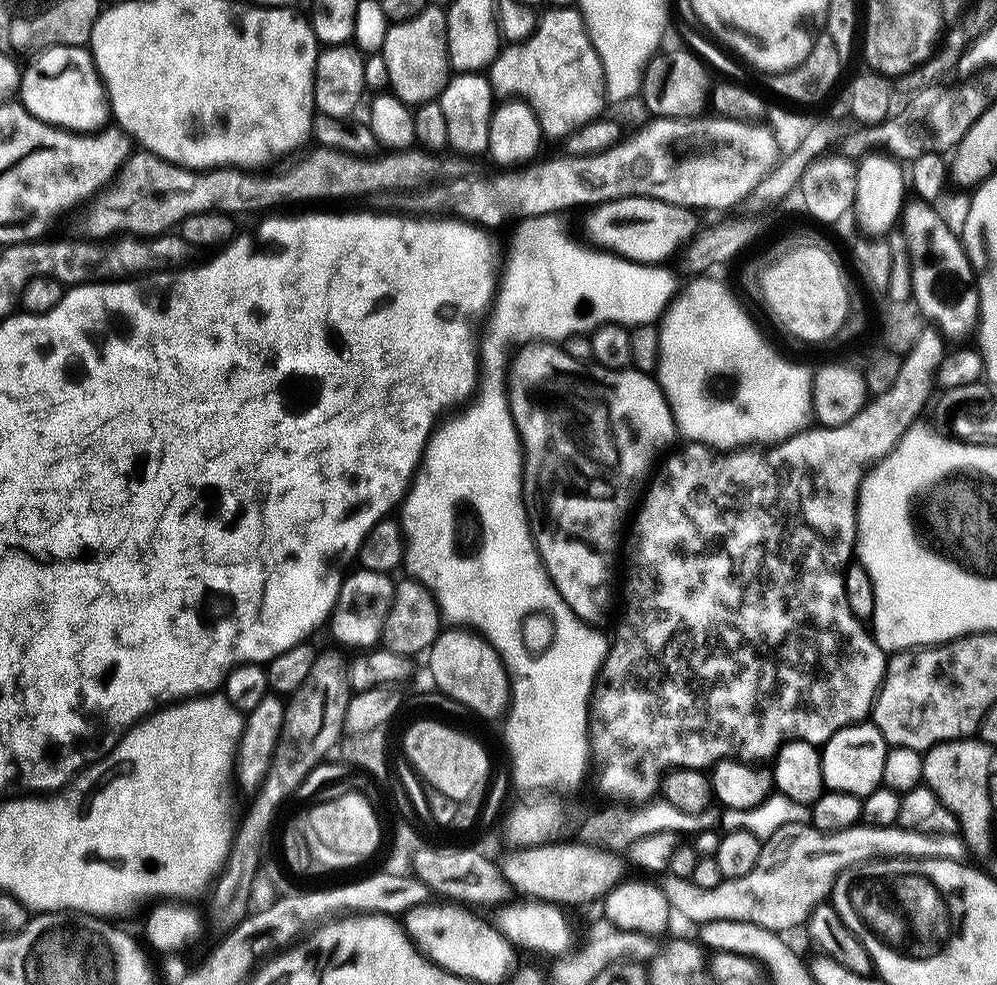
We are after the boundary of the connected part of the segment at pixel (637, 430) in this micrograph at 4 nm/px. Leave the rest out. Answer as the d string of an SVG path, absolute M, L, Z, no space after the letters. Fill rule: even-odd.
M531 342L523 345L511 357L507 372L506 407L510 410L516 432L520 435L520 450L524 459L524 504L528 508L528 527L532 533L532 541L536 544L538 554L550 574L550 582L554 582L558 594L562 594L566 606L570 606L570 610L574 610L578 618L596 626L607 614L608 603L612 600L612 584L608 579L612 576L612 563L616 560L616 543L620 540L620 527L623 526L624 519L626 519L625 524L629 519L646 481L653 475L654 465L677 443L675 440L678 440L678 433L672 411L664 397L664 391L649 373L637 372L630 366L604 368L595 362L588 362L584 368L583 362L580 361L583 359L579 355L571 351L570 353L563 352L560 348L563 347L559 343Z

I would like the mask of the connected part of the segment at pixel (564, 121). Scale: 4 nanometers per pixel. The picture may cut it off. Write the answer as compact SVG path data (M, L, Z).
M549 7L548 13L541 15L536 21L536 33L520 44L508 44L501 47L496 59L488 65L486 75L492 84L493 93L500 98L523 100L534 110L538 118L538 126L545 137L563 141L586 126L591 120L601 119L600 112L606 105L604 74L602 62L585 32L583 18L575 7Z

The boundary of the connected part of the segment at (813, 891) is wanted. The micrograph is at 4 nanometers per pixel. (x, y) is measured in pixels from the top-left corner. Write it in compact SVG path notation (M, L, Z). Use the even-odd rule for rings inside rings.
M811 822L782 826L768 840L763 841L758 862L750 874L742 878L721 880L718 886L703 888L686 877L665 875L659 881L666 894L666 902L677 917L685 916L696 926L706 922L729 920L750 922L771 932L788 934L791 928L805 923L818 905L832 895L832 887L839 876L869 862L897 860L958 860L969 855L968 845L959 834L932 835L925 832L861 822L852 828L824 832Z

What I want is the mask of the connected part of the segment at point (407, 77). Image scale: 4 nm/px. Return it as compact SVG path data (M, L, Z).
M429 6L422 10L422 14L418 14L418 18L410 18L410 22L388 25L388 33L382 53L389 74L387 87L390 89L391 95L398 97L406 105L419 106L433 103L439 97L440 91L449 82L450 65L448 63L448 43L446 42L447 17L448 13L443 7Z

